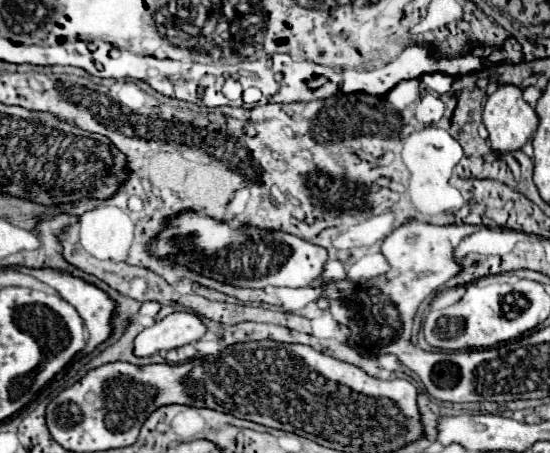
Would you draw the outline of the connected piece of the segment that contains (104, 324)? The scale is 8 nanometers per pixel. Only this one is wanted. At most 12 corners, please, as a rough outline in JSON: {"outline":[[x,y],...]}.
{"outline":[[27,270],[75,306],[91,352],[111,334],[113,300],[81,278]]}

